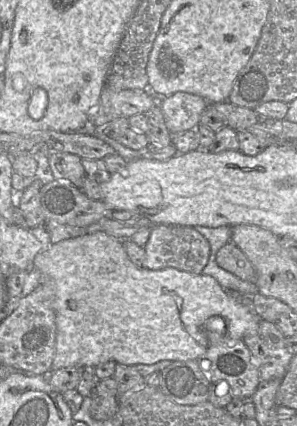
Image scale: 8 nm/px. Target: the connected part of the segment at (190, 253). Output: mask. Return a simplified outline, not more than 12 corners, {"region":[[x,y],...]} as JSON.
{"region":[[156,225],[142,267],[201,274],[210,244],[194,227]]}

